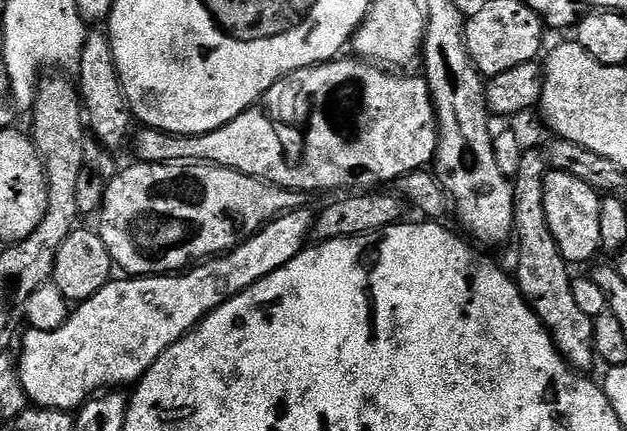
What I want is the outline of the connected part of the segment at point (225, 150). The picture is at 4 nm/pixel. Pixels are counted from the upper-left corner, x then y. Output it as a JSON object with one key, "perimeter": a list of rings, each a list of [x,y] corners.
{"perimeter":[[[335,58],[324,64],[315,64],[312,68],[301,68],[290,72],[287,76],[277,80],[258,101],[254,107],[244,110],[232,122],[220,126],[211,132],[205,132],[199,136],[177,136],[174,132],[161,132],[158,128],[139,127],[133,133],[135,161],[143,164],[215,164],[224,166],[228,170],[236,170],[240,174],[248,174],[257,180],[265,180],[267,184],[275,184],[277,188],[290,188],[294,192],[309,194],[309,192],[338,192],[341,188],[346,190],[374,190],[379,186],[393,185],[401,176],[410,172],[423,171],[427,166],[435,163],[438,154],[438,119],[434,113],[434,103],[430,97],[430,91],[425,79],[421,75],[410,77],[406,74],[395,74],[385,67],[373,62],[367,62],[361,58],[354,60],[342,60]]]}

